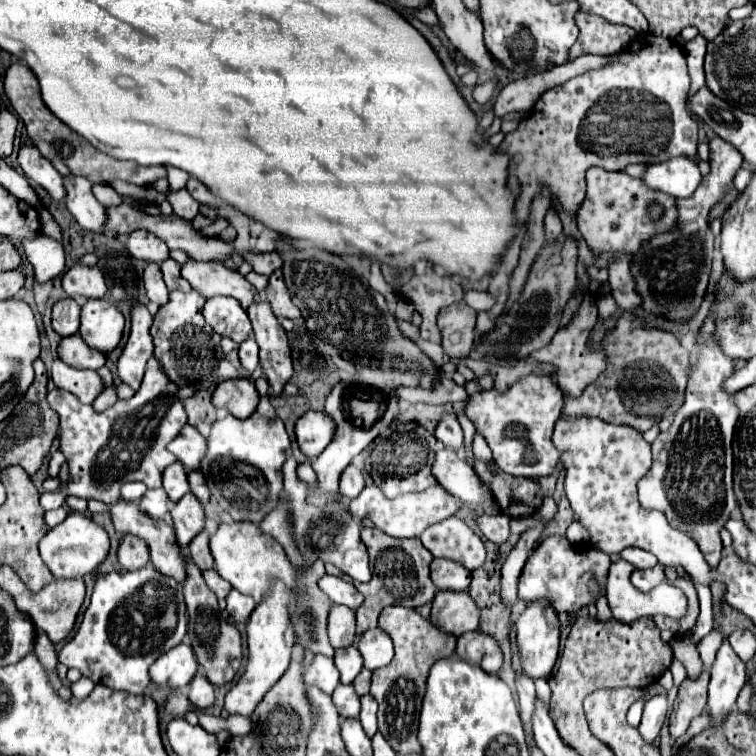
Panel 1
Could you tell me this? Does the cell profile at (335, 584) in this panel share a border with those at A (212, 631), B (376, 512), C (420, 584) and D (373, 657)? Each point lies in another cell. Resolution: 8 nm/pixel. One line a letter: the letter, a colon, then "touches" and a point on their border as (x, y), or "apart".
A: apart
B: apart
C: touches (361, 594)
D: apart

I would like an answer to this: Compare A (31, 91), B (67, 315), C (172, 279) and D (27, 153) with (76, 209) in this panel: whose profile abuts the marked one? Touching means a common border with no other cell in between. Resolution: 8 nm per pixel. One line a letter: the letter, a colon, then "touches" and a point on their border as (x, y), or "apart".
A: touches (83, 176)
B: apart
C: apart
D: touches (65, 190)

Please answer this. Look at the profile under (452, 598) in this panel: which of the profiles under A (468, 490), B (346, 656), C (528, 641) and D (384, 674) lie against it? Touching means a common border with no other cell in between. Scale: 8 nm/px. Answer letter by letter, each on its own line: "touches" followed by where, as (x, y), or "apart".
A: apart
B: apart
C: apart
D: touches (441, 629)

